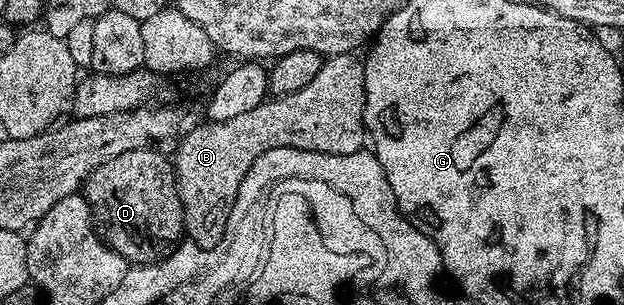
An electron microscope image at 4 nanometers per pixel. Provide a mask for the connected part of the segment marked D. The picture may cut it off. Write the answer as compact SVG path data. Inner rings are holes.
M151 147L124 151L124 155L116 155L116 159L108 159L108 163L96 167L84 182L84 196L90 204L90 216L94 218L102 240L131 266L152 265L161 261L177 248L184 237L184 215L174 176L174 162L156 150Z

